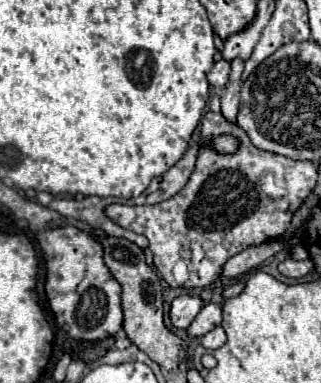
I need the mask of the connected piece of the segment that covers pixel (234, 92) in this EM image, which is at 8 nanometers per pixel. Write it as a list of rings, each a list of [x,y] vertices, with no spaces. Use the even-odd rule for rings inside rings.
[[[234,59],[232,61],[230,79],[228,79],[224,95],[222,95],[222,115],[228,121],[236,121],[238,103],[240,103],[240,75],[242,75],[242,69],[244,69],[244,61],[242,59]]]

